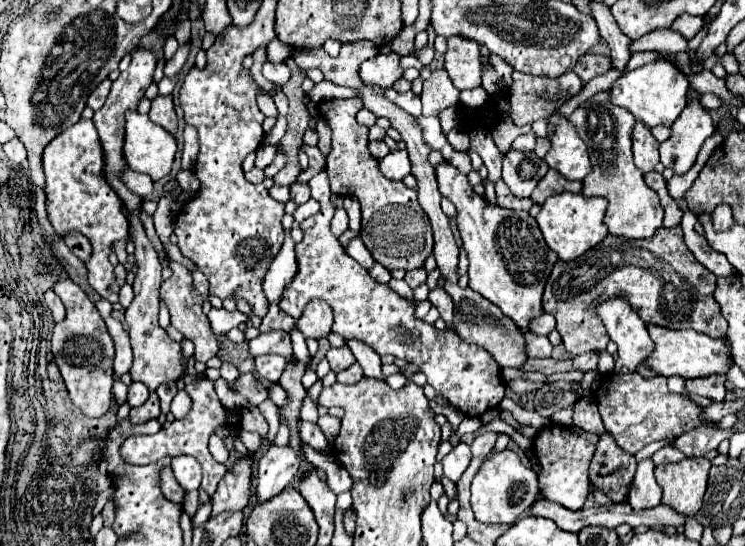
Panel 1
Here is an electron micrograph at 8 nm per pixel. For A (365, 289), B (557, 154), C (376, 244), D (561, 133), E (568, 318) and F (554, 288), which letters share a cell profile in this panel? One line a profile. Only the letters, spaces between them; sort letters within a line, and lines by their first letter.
A
B D
C
E F

